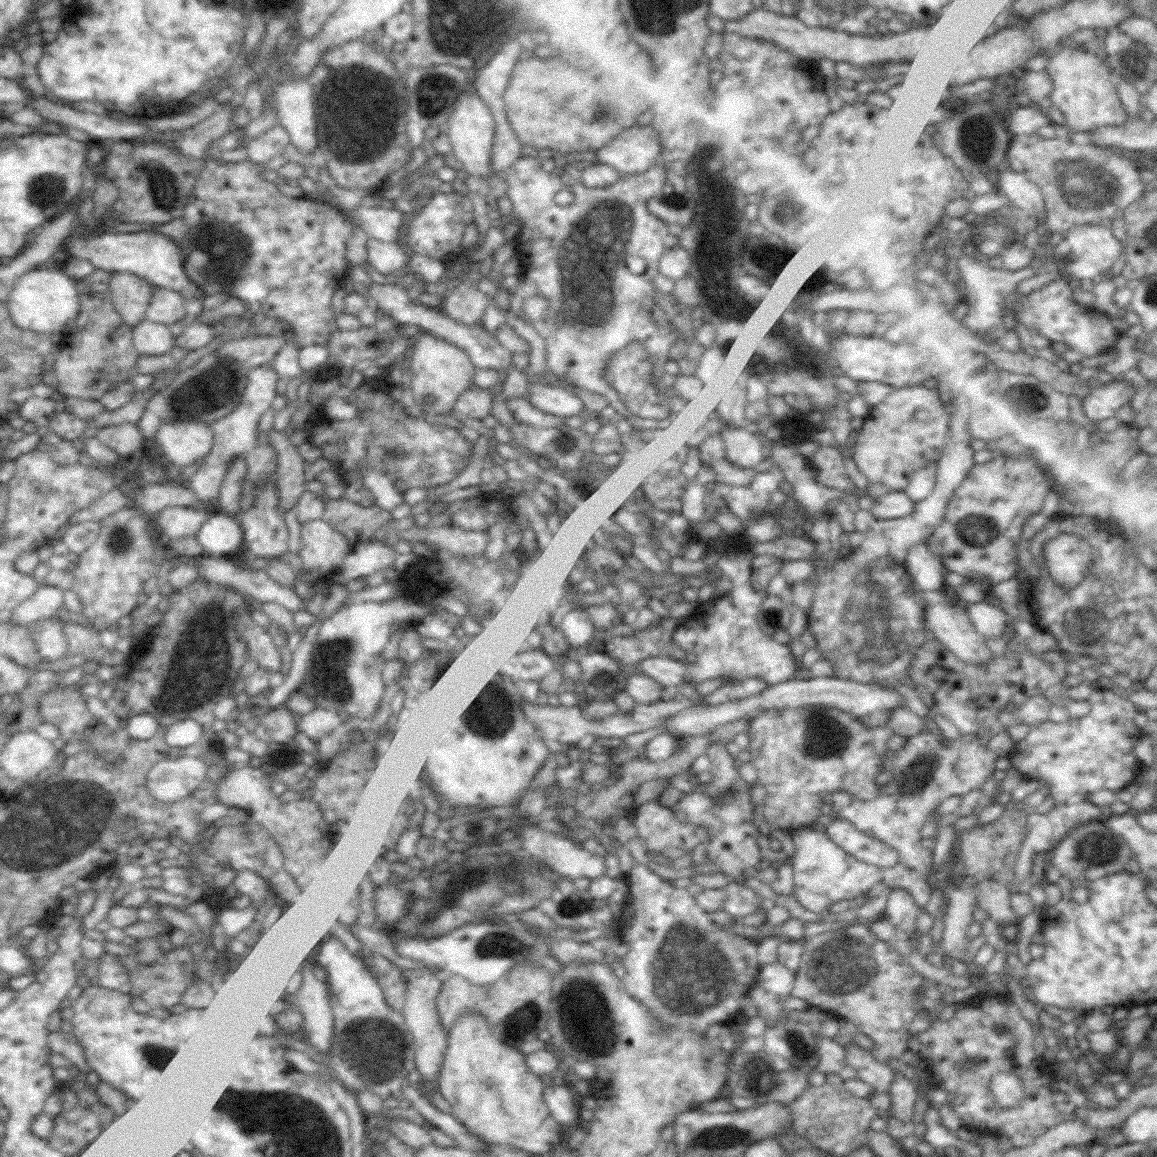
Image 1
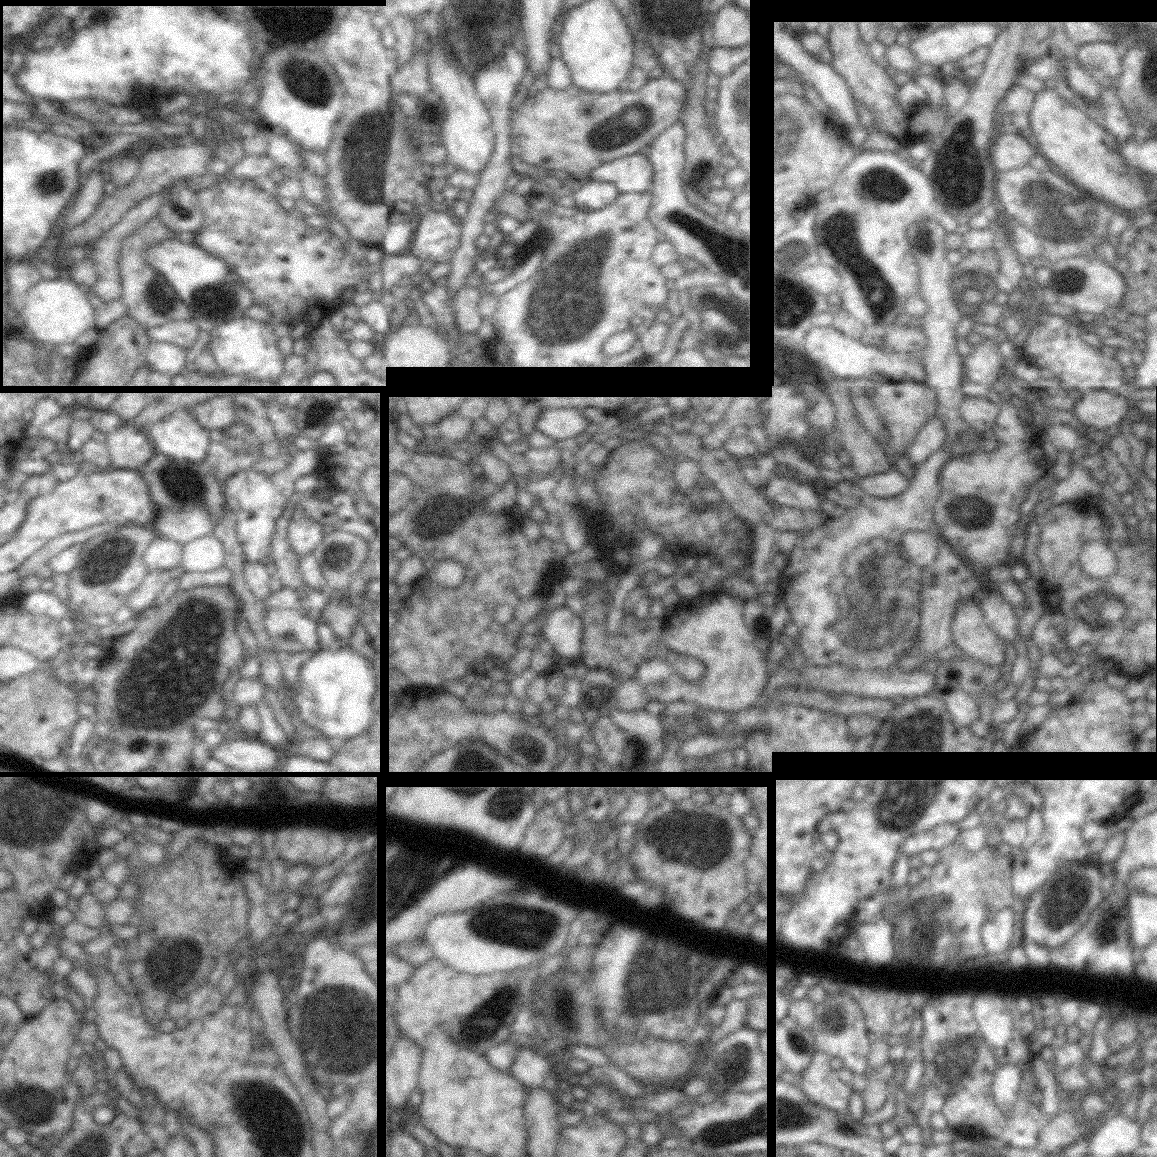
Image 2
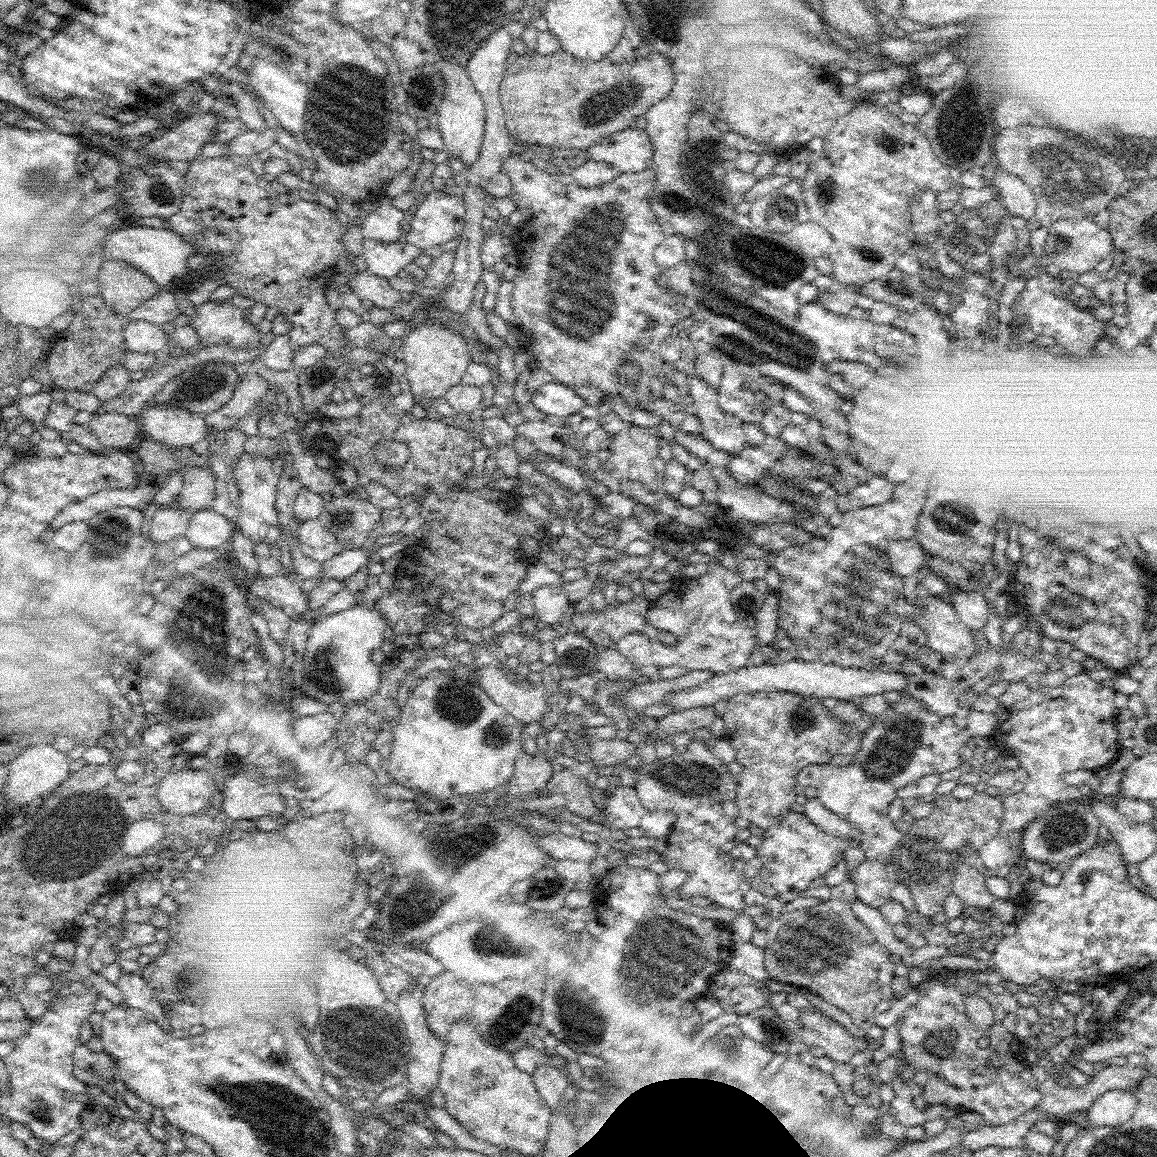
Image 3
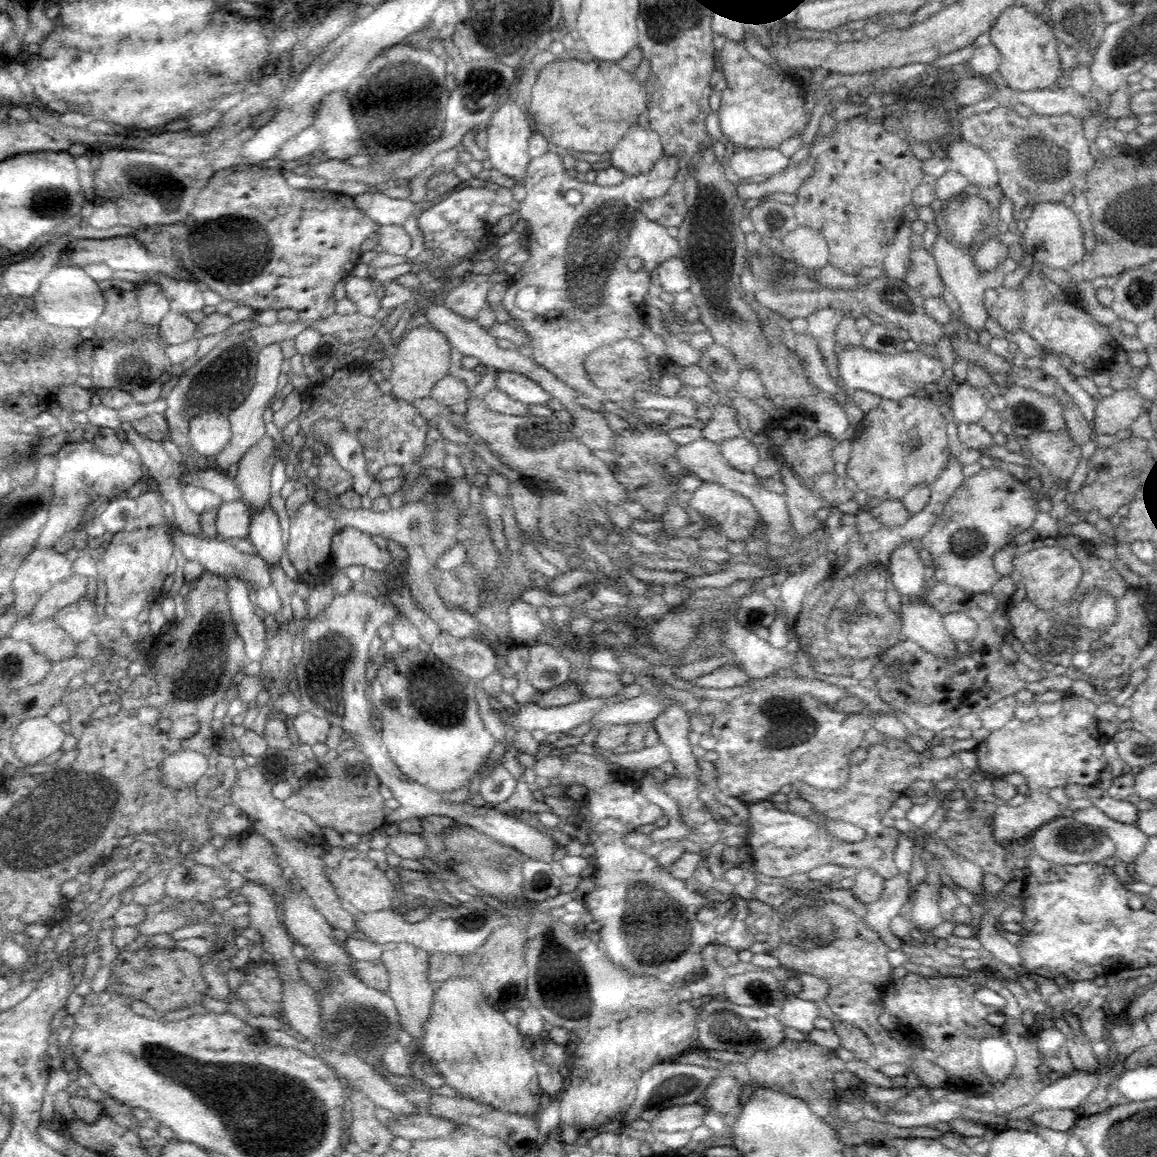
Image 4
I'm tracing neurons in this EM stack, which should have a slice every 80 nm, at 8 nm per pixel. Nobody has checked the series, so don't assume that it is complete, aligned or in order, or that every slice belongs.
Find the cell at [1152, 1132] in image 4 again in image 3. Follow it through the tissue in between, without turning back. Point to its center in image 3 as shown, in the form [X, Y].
[1156, 1150]

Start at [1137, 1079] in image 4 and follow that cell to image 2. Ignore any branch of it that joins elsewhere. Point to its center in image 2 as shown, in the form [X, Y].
[1118, 1138]

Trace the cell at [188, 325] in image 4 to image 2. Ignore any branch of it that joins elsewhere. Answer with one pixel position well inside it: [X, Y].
[167, 359]

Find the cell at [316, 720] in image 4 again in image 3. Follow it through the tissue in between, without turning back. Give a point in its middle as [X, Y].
[315, 732]

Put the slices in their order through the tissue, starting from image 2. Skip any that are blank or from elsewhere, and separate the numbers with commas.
2, 3, 1, 4

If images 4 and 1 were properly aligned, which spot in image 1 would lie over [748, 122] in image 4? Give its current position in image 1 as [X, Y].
[751, 106]

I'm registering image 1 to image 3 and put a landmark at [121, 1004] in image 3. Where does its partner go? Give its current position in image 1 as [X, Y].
[96, 985]

